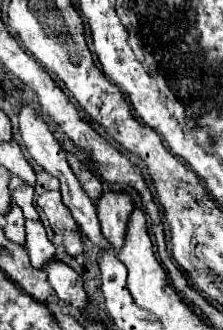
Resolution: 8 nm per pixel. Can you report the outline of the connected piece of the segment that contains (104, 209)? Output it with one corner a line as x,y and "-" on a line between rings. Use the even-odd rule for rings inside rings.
105,192
105,196
97,202
97,216
101,222
101,232
113,246
115,254
125,244
125,232
127,232
131,212
133,212
133,202
127,194

